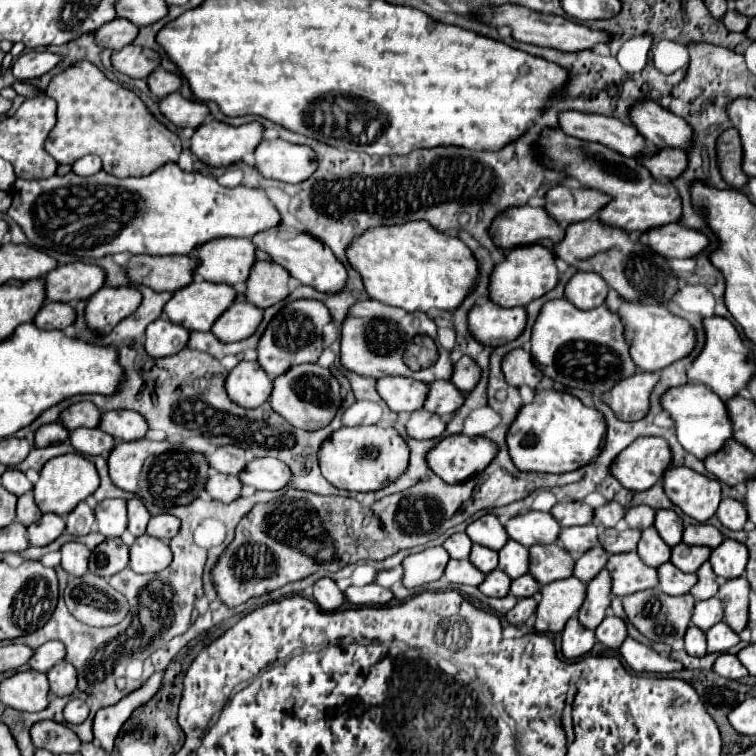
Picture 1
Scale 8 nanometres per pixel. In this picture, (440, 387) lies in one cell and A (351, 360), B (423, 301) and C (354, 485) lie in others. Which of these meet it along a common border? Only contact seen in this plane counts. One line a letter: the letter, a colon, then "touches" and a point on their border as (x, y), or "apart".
A: touches (440, 379)
B: apart
C: apart

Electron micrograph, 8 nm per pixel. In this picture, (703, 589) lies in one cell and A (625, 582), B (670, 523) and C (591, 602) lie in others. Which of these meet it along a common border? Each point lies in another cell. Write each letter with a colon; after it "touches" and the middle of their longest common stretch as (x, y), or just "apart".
A: apart
B: apart
C: apart

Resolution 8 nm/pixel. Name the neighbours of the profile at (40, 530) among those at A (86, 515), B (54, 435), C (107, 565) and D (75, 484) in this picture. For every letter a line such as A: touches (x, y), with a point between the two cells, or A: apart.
A: touches (65, 524)
B: apart
C: apart
D: touches (55, 514)

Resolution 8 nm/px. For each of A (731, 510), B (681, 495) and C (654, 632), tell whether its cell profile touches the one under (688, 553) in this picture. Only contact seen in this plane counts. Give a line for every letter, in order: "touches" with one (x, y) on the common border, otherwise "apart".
A: apart
B: apart
C: apart

